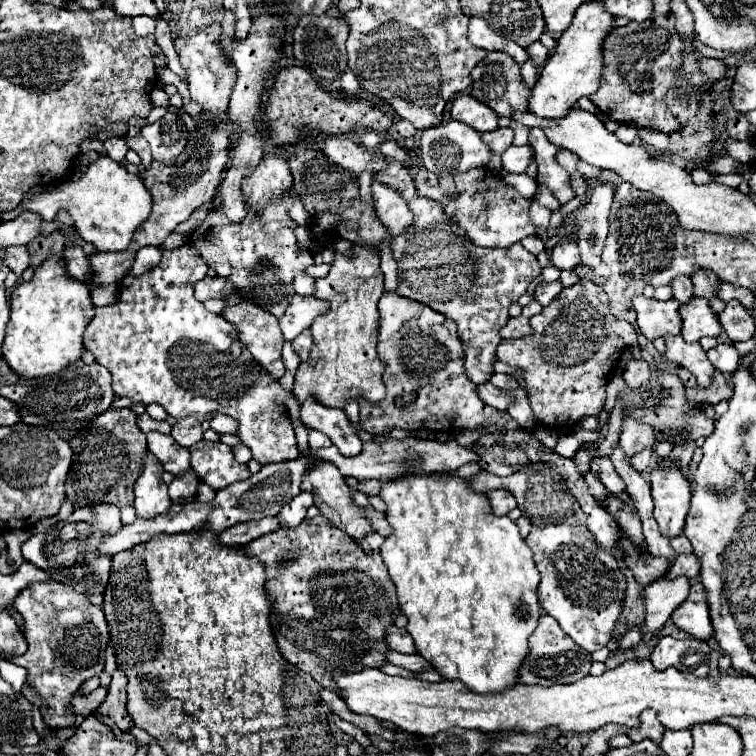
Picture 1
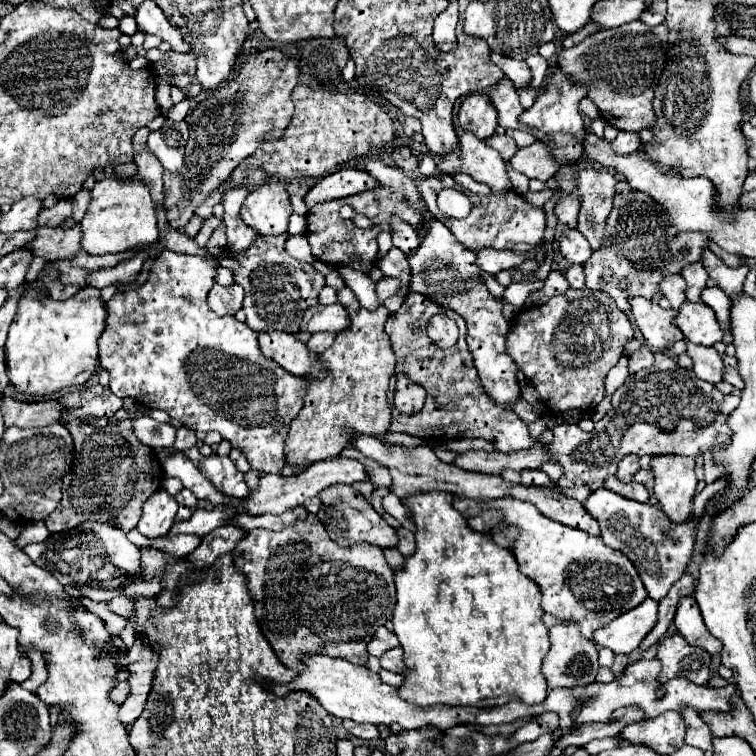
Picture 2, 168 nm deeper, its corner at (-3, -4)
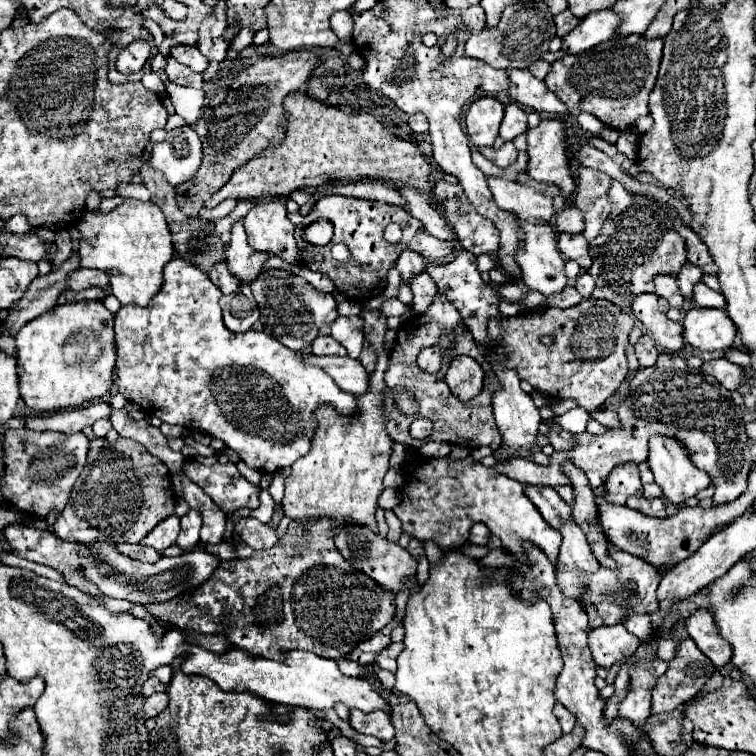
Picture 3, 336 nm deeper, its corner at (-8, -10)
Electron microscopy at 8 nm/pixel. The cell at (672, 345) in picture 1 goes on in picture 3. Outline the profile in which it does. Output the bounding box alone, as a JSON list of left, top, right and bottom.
[702,358,744,390]

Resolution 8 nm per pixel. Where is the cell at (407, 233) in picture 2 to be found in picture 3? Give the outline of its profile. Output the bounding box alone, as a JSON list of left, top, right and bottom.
[396,250,424,282]

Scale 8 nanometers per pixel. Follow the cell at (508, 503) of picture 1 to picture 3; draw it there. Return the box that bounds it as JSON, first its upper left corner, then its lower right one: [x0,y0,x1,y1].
[470,524,490,544]

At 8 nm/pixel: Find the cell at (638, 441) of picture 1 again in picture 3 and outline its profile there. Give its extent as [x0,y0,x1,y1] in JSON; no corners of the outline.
[604,464,642,504]

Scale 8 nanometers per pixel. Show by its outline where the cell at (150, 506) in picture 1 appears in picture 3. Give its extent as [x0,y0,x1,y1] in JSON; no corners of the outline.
[142,514,180,552]

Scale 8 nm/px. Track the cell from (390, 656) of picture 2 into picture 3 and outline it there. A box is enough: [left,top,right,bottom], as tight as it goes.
[376,642,404,672]

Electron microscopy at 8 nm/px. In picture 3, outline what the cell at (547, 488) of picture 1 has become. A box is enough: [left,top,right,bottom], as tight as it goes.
[556,516,598,598]

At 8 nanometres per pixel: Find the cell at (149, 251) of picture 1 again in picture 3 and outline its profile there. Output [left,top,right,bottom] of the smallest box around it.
[70,268,108,290]

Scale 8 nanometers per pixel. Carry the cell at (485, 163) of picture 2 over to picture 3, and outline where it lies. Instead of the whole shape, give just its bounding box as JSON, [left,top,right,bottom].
[488,176,554,222]

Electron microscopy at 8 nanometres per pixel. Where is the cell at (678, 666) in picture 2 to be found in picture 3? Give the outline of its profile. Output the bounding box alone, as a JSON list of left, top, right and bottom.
[650,638,714,714]

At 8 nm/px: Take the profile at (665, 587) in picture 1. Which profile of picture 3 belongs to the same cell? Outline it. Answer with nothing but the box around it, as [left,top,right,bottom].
[588,624,642,668]

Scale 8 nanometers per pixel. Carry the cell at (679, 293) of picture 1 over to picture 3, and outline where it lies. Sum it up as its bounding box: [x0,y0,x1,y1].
[654,276,684,308]

